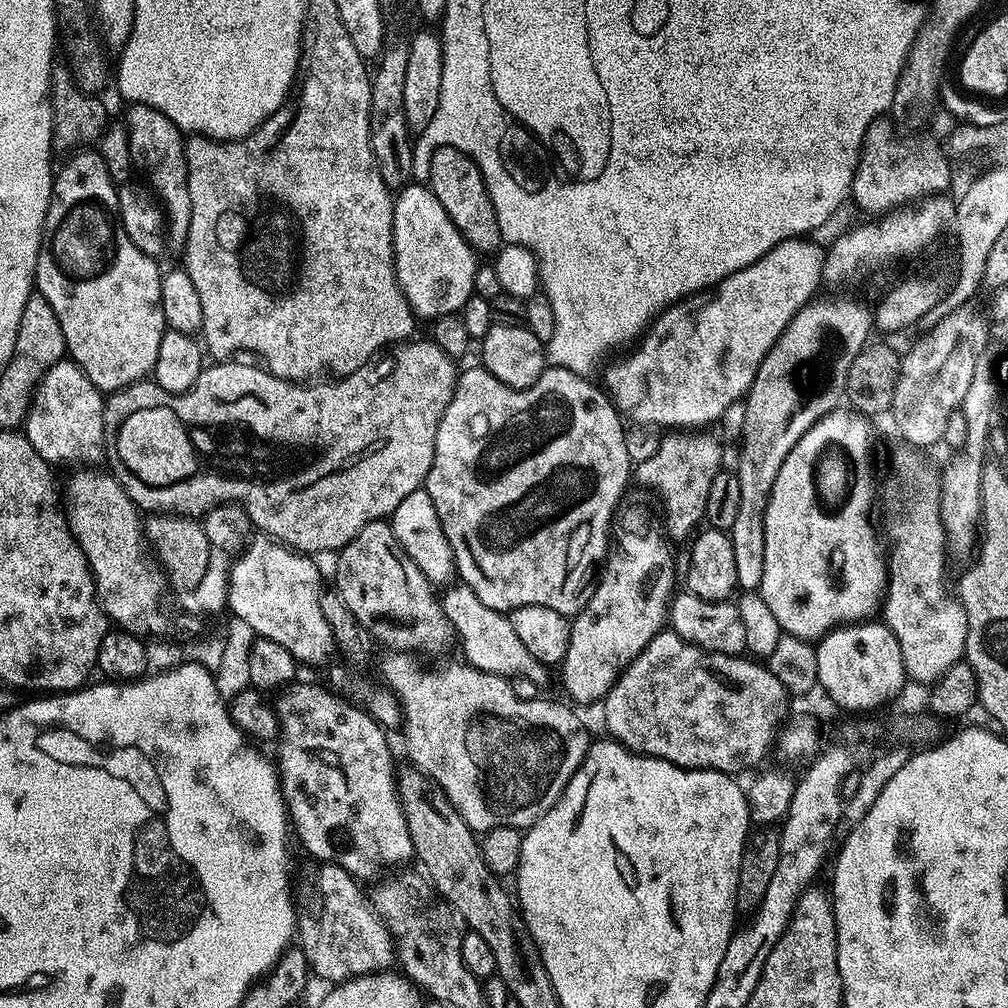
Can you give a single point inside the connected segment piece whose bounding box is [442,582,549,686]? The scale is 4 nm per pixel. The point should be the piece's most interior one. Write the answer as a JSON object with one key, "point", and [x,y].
{"point":[490,645]}

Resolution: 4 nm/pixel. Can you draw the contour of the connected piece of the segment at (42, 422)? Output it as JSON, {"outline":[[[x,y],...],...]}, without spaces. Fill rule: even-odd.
{"outline":[[[71,359],[59,360],[40,380],[36,394],[32,397],[32,407],[26,417],[26,435],[34,450],[53,466],[59,464],[80,464],[76,466],[96,466],[104,460],[104,402],[100,389],[86,378],[82,369]]]}

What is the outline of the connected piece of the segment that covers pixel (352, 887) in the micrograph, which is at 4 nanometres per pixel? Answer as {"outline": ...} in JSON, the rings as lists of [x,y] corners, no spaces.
{"outline":[[[331,862],[321,863],[320,868],[308,868],[300,876],[300,885],[294,888],[296,910],[296,932],[298,947],[308,960],[311,975],[321,976],[328,982],[351,980],[354,976],[364,976],[371,972],[383,972],[394,964],[394,941],[388,928],[373,911],[366,892],[359,888],[357,877],[352,876],[342,866]]]}

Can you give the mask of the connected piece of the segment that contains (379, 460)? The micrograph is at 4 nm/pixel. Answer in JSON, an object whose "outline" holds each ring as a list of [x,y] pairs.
{"outline":[[[431,338],[416,339],[395,345],[384,354],[389,356],[381,355],[375,362],[365,364],[349,376],[333,379],[333,384],[293,382],[278,378],[263,366],[255,368],[252,364],[216,362],[205,367],[189,392],[178,392],[175,399],[168,399],[168,404],[176,412],[200,425],[207,420],[248,420],[248,424],[256,424],[256,432],[276,436],[276,440],[308,440],[308,444],[328,444],[324,460],[320,460],[312,472],[296,476],[296,480],[284,480],[284,484],[272,484],[272,488],[256,488],[256,484],[228,484],[228,480],[218,474],[195,474],[174,485],[157,488],[144,484],[122,460],[116,460],[120,468],[111,468],[110,474],[124,487],[141,513],[203,518],[217,505],[239,504],[253,525],[264,531],[261,533],[265,537],[305,554],[335,553],[346,547],[370,522],[391,517],[406,494],[414,494],[414,490],[424,487],[434,460],[438,422],[452,397],[458,368]]]}

